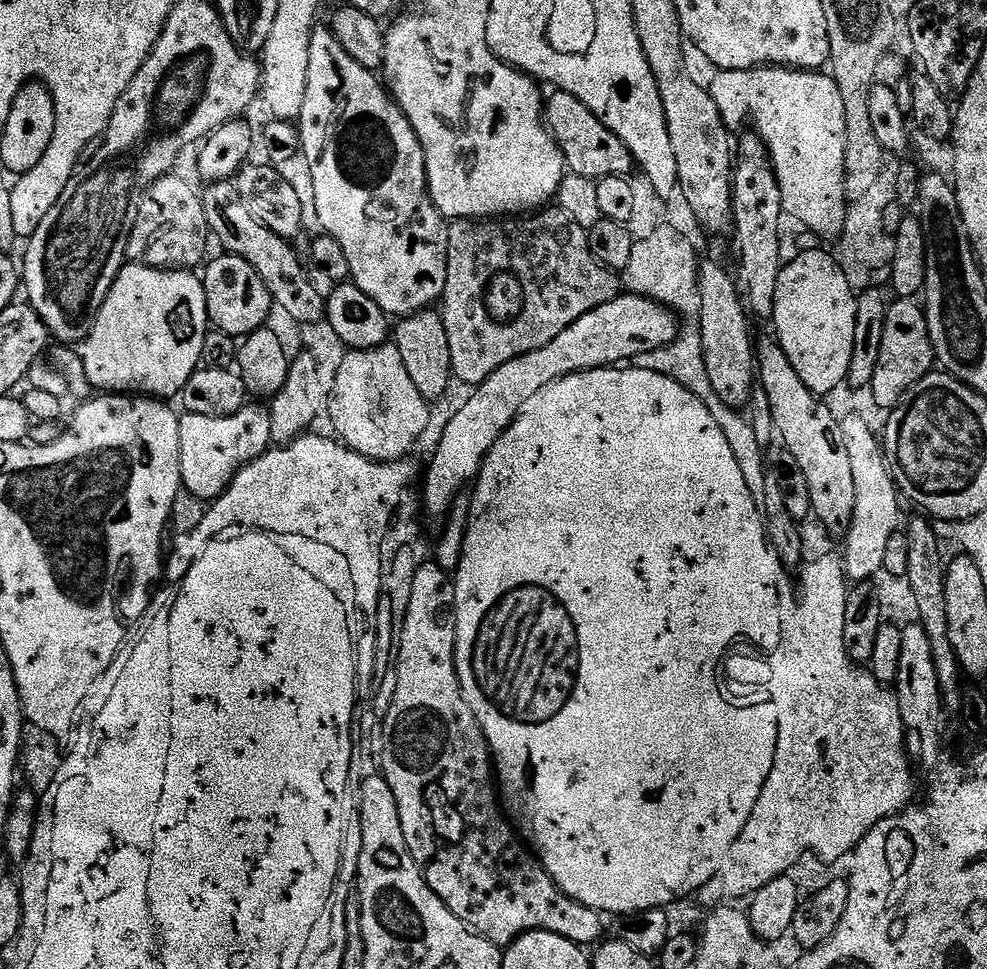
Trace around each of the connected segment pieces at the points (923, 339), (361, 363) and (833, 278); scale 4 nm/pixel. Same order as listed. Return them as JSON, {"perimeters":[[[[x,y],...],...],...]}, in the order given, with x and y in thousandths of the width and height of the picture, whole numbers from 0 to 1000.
{"perimeters":[[[[908,308],[900,314],[898,332],[894,341],[894,365],[890,365],[890,382],[886,382],[886,390],[881,397],[883,413],[895,423],[903,423],[927,396],[945,383],[948,363],[944,360],[944,350],[940,340],[939,325],[931,313],[924,308]]],[[[390,353],[383,359],[367,359],[352,364],[353,368],[340,380],[340,393],[334,396],[334,412],[330,425],[336,428],[336,442],[341,451],[357,465],[372,475],[382,477],[405,477],[413,464],[420,460],[421,453],[434,442],[435,414],[424,407],[424,398],[411,386],[411,374],[403,365],[400,354]]],[[[815,260],[795,271],[790,279],[788,299],[784,303],[784,324],[781,333],[786,334],[785,350],[789,351],[800,378],[813,390],[813,394],[828,409],[835,411],[840,401],[850,400],[859,391],[861,369],[865,365],[865,332],[867,331],[868,302],[858,290],[848,265],[835,260]]]]}

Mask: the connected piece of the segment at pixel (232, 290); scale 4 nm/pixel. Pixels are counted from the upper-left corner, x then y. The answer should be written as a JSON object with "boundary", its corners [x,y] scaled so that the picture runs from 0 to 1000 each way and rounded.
{"boundary":[[[223,262],[220,268],[213,268],[210,269],[210,272],[212,271],[211,278],[205,281],[212,331],[222,342],[236,349],[248,349],[254,346],[255,343],[266,340],[273,333],[271,332],[272,325],[278,322],[278,315],[274,299],[270,299],[270,291],[265,291],[265,287],[261,287],[257,275],[253,275],[253,270],[234,262]]]}

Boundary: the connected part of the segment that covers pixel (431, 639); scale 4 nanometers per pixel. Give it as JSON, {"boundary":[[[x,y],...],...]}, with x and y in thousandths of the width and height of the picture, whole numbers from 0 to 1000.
{"boundary":[[[442,580],[427,581],[419,592],[415,606],[415,621],[403,648],[403,668],[399,673],[401,681],[401,715],[397,718],[397,728],[393,731],[393,740],[389,743],[389,806],[399,815],[399,828],[403,828],[403,844],[407,844],[407,861],[411,861],[411,873],[419,885],[419,890],[430,902],[430,908],[444,923],[444,927],[460,944],[478,961],[492,968],[504,976],[514,976],[522,972],[532,962],[560,962],[578,972],[589,976],[603,975],[609,969],[609,942],[595,937],[584,929],[579,929],[557,906],[557,902],[543,886],[542,882],[521,862],[521,854],[513,845],[508,831],[505,829],[505,813],[501,808],[501,785],[494,771],[494,763],[486,752],[486,746],[480,741],[476,729],[472,729],[470,717],[466,714],[466,705],[462,695],[462,608],[457,593]]]}

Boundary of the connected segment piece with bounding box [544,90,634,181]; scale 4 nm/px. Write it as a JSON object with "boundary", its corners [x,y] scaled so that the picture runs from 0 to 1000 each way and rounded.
{"boundary":[[[560,94],[551,108],[551,126],[569,155],[574,176],[581,182],[593,182],[605,187],[611,182],[639,183],[642,178],[642,166],[638,155],[616,132],[615,127],[607,119],[599,116],[582,97]]]}

